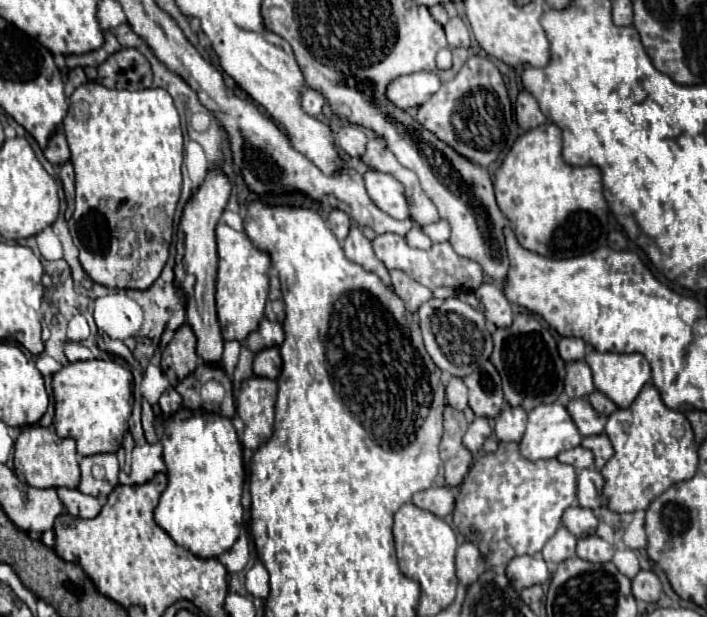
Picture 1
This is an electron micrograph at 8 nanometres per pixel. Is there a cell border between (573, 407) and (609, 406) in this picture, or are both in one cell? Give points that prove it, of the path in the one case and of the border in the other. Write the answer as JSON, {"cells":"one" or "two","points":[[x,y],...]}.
{"cells":"two","points":[[587,397],[587,399],[590,401],[590,404],[594,407],[594,410],[597,410],[600,414],[604,414],[604,416],[608,417]]}

